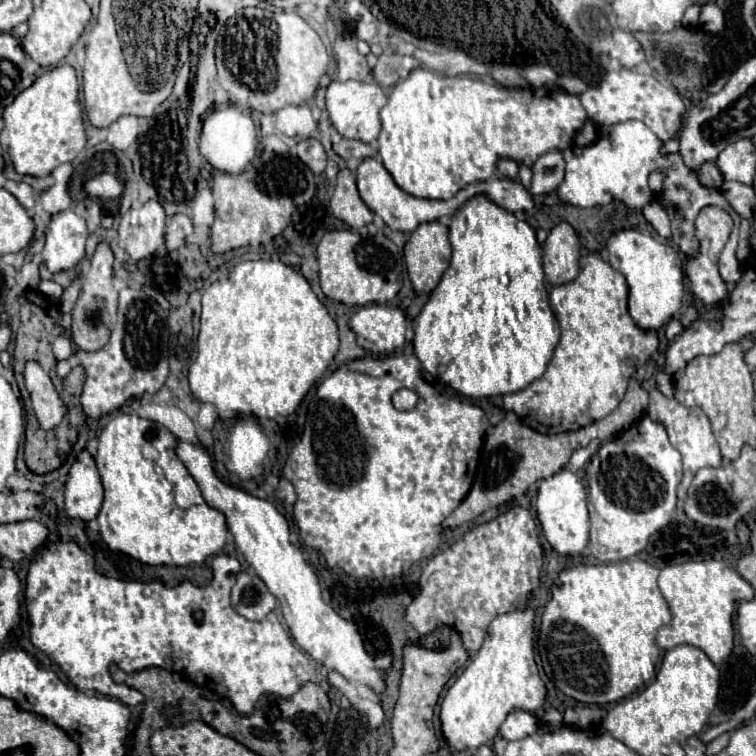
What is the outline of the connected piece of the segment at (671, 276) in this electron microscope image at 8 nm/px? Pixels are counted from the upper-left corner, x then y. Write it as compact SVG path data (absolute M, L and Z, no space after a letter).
M621 229L607 239L609 263L623 273L629 285L629 313L646 331L657 331L681 307L683 299L683 263L679 253L669 245L635 229Z

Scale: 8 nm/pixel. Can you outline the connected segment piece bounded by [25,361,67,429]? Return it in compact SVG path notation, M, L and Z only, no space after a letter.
M29 361L25 367L25 385L31 395L31 403L41 429L53 429L67 415L67 405L55 391L55 385L48 373L37 361Z

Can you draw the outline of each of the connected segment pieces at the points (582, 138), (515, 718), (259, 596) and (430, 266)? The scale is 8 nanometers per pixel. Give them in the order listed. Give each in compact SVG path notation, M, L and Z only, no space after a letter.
M587 121L585 127L577 133L577 145L591 145L595 139L597 139L597 126Z
M511 711L501 725L501 735L507 741L517 741L529 737L537 729L537 717L529 711Z
M239 573L231 591L231 605L249 621L265 619L277 605L277 599L267 591L265 583L257 575Z
M439 221L419 225L405 243L405 265L417 293L431 293L451 261L447 227Z

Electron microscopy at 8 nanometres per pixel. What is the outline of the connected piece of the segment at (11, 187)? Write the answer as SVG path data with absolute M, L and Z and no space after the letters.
M7 181L5 183L5 189L25 207L25 209L31 209L35 205L35 193L31 189L31 185L23 183L23 181Z

